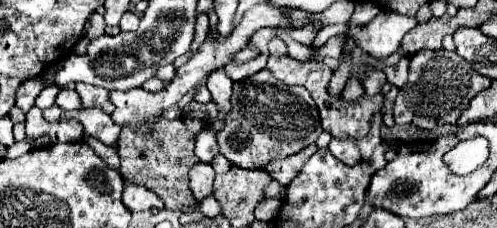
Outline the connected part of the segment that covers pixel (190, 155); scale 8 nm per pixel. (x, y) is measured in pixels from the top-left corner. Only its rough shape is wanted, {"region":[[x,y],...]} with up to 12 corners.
{"region":[[198,118],[122,128],[122,178],[170,210],[196,204]]}

